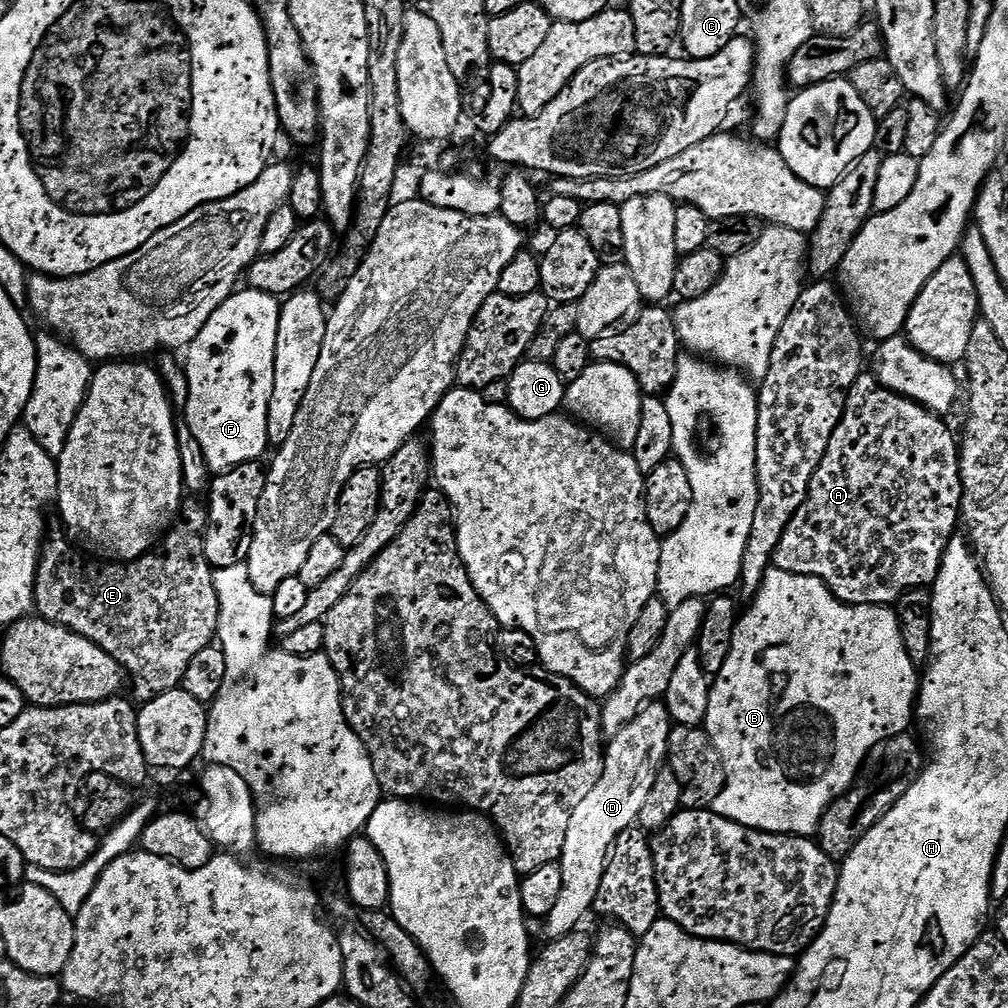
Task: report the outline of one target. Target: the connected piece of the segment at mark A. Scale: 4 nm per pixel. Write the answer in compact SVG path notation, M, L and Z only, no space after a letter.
M865 374L852 391L852 397L846 406L846 414L842 418L842 426L838 426L802 506L798 506L798 514L794 514L794 522L790 522L786 538L782 538L780 564L785 568L793 568L796 572L803 572L806 576L816 576L819 580L825 580L838 595L846 600L856 600L859 604L896 606L915 592L935 592L938 578L948 565L948 559L954 555L955 548L952 547L958 544L958 537L962 532L960 526L960 489L964 487L960 453L962 440L957 433L955 436L948 428L951 427L947 423L925 416L909 404L903 404L889 392L883 392L879 382L871 374Z

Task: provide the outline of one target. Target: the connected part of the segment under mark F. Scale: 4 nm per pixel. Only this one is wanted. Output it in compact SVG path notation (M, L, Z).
M249 292L229 295L208 315L207 322L200 328L200 332L191 342L192 357L188 360L188 376L192 379L192 385L188 388L188 424L186 420L186 428L187 431L188 428L192 431L197 446L204 451L204 456L208 459L208 464L212 467L212 472L216 475L216 478L223 478L230 472L237 472L239 468L261 463L265 459L263 456L266 455L265 457L267 457L273 447L274 433L272 431L272 419L270 418L270 402L272 401L272 391L276 381L276 335L278 334L279 309L280 306L276 296L250 294Z

